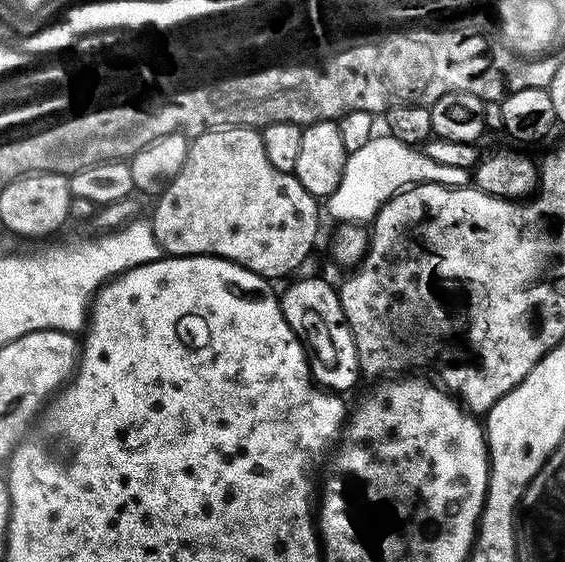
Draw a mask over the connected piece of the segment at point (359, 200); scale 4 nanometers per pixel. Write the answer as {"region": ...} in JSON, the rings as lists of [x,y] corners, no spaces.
{"region":[[[390,133],[377,134],[360,149],[348,153],[345,171],[338,188],[326,197],[325,210],[338,223],[370,223],[397,193],[414,184],[439,184],[447,187],[466,187],[471,180],[468,169],[443,166],[433,162],[424,151],[416,150],[393,138]]]}

